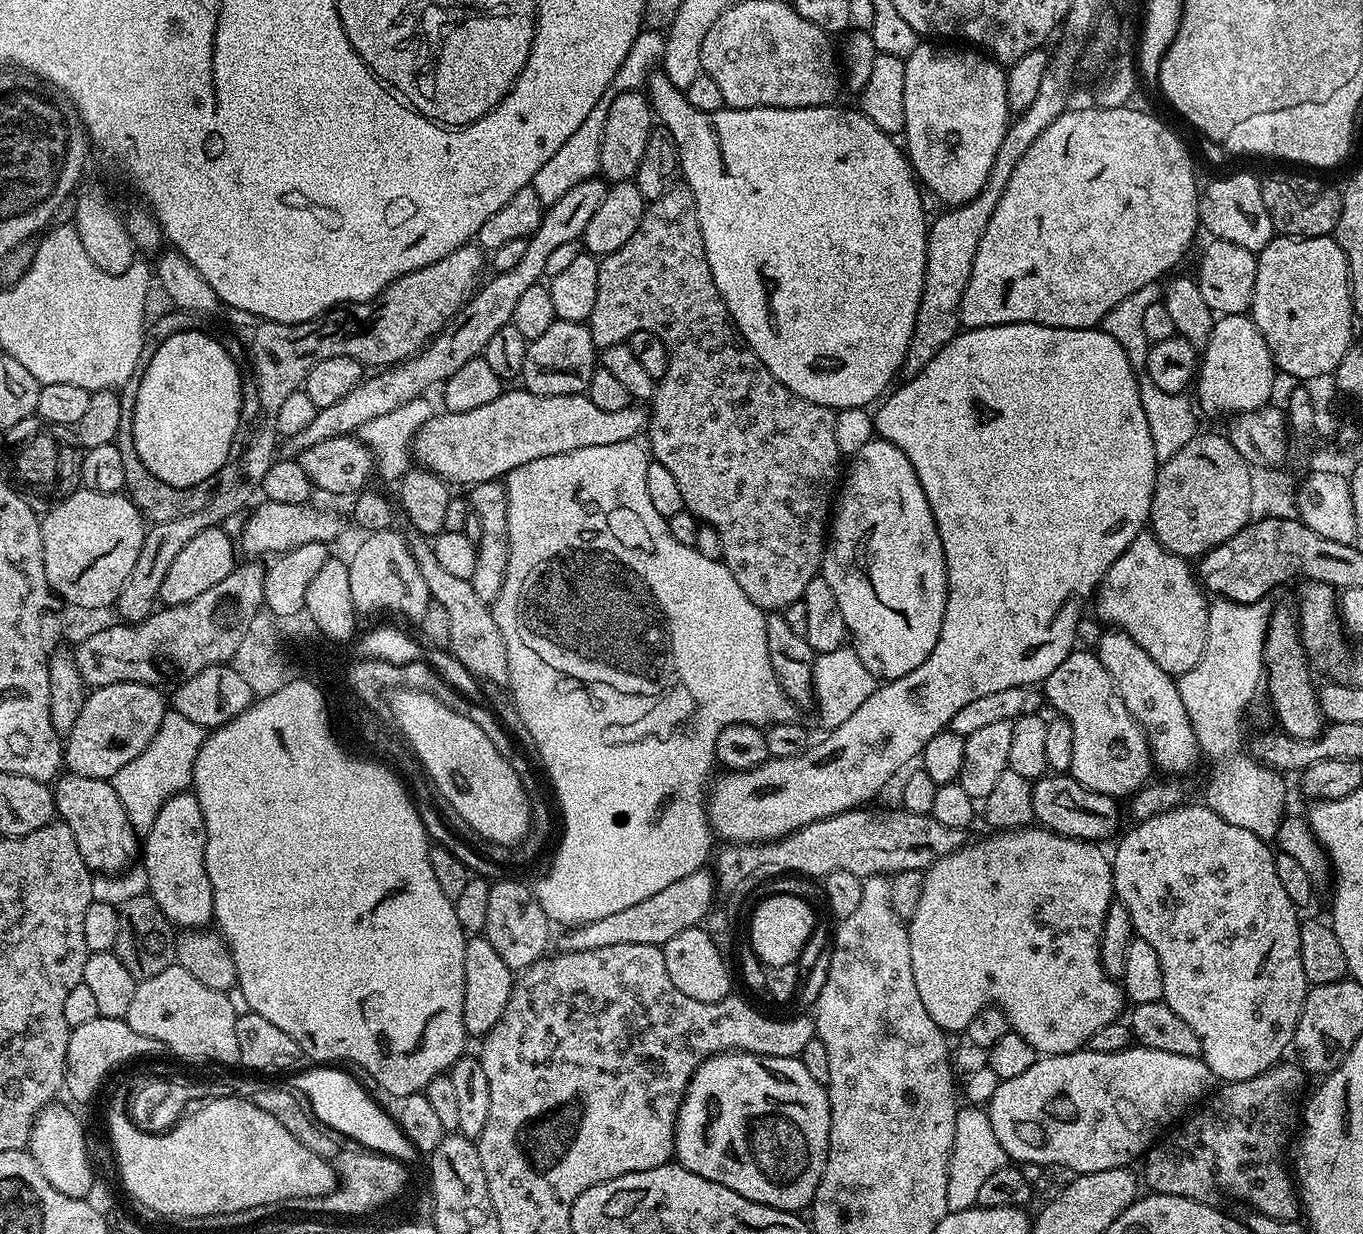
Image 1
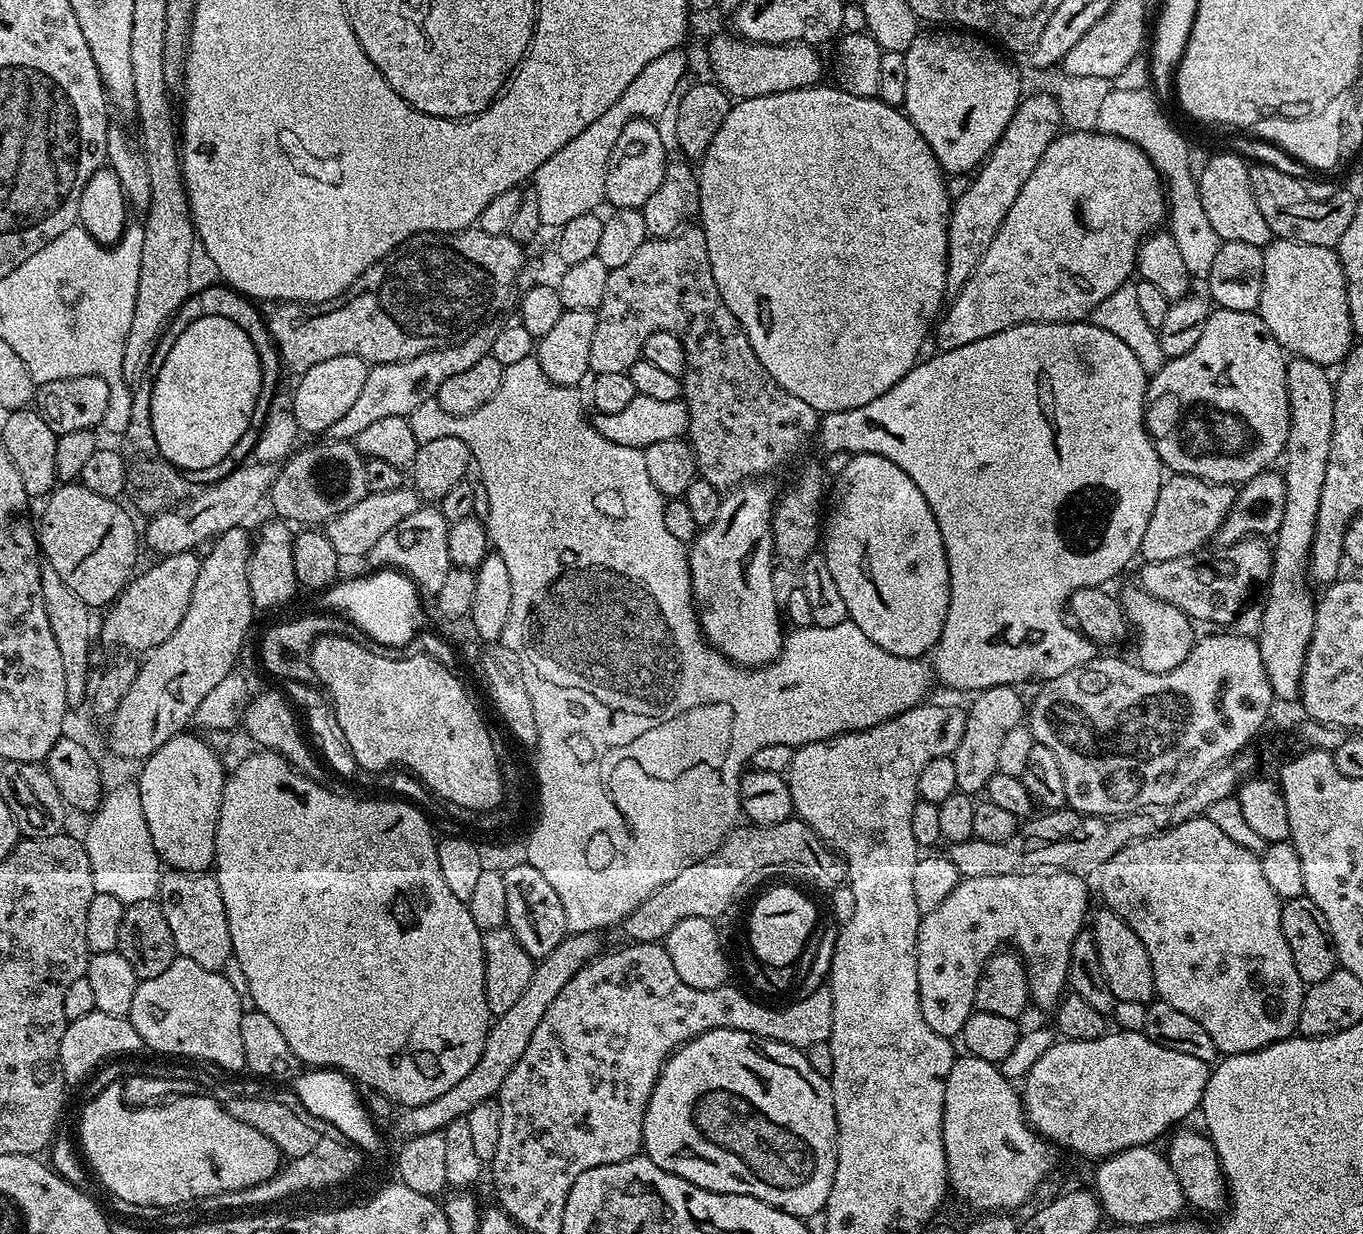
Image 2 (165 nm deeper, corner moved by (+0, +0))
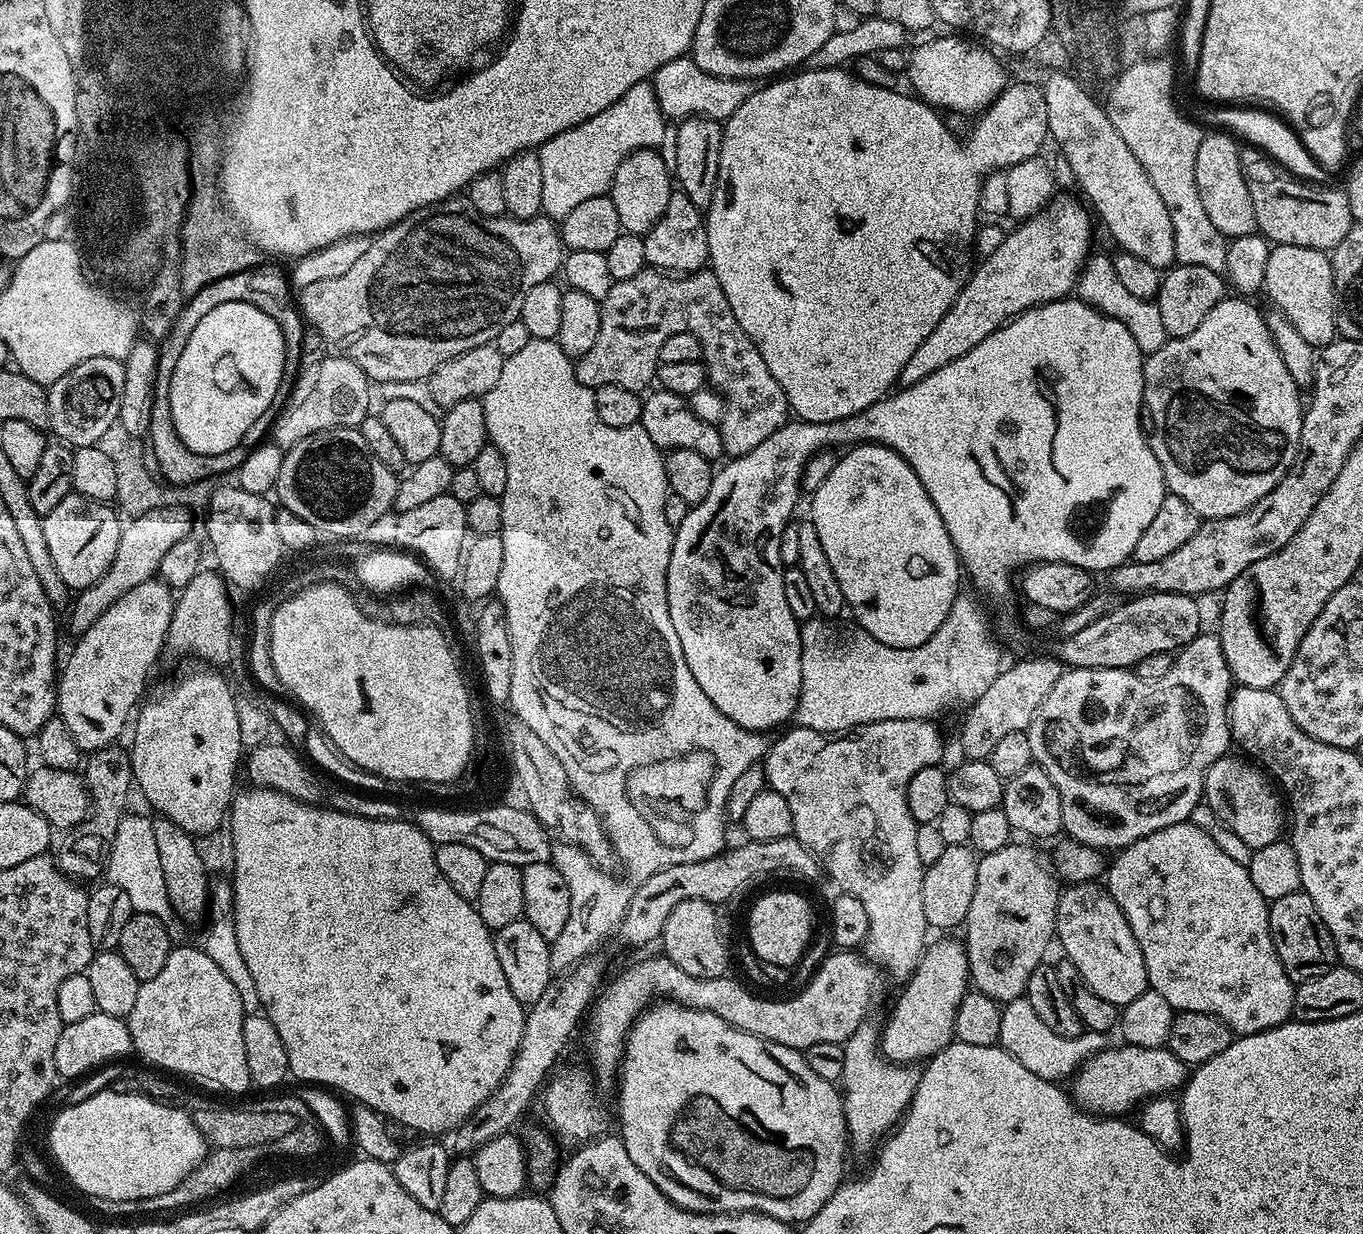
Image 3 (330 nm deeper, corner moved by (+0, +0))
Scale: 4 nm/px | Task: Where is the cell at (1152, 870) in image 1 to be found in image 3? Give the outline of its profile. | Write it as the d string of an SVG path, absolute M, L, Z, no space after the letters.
M1191 822L1171 824L1154 834L1146 834L1135 840L1130 846L1119 849L1113 856L1116 857L1113 860L1111 857L1106 868L1106 877L1108 876L1106 890L1114 898L1118 910L1122 910L1126 922L1130 922L1130 930L1134 930L1134 938L1138 938L1138 950L1142 950L1142 958L1146 962L1148 986L1151 991L1162 994L1162 998L1166 998L1166 1002L1170 1002L1170 1006L1176 1012L1197 1012L1218 1018L1237 1037L1258 1034L1276 1028L1279 1024L1289 1023L1296 989L1292 979L1286 974L1286 970L1282 970L1282 962L1270 938L1269 901L1264 900L1262 894L1258 894L1254 882L1250 882L1250 874L1245 865L1234 862L1234 858L1229 858L1224 851L1219 849L1218 842L1214 842L1214 838L1206 834L1206 830L1198 830L1198 826L1194 826Z

